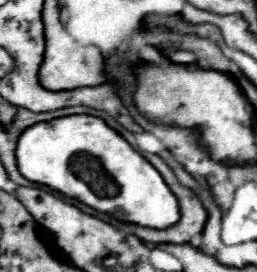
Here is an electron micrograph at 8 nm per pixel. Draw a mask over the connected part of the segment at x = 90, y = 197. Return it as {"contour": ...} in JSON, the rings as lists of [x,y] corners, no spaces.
{"contour":[[[68,115],[58,117],[48,123],[36,123],[22,131],[16,145],[16,161],[18,171],[32,183],[46,185],[66,197],[78,199],[80,203],[110,213],[122,221],[136,223],[142,227],[172,227],[180,219],[178,201],[164,183],[162,175],[136,151],[132,145],[118,135],[112,127],[106,125],[104,119],[94,115]]]}

